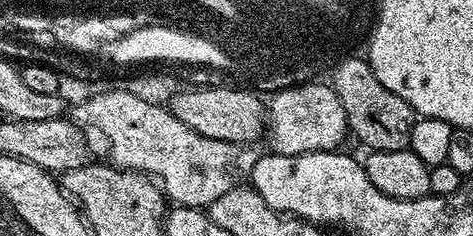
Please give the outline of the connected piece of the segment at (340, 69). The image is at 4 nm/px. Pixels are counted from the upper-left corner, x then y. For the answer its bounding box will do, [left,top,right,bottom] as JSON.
[330,56,416,151]

